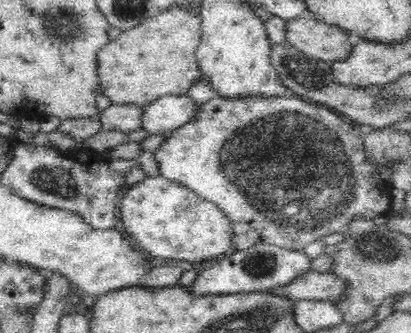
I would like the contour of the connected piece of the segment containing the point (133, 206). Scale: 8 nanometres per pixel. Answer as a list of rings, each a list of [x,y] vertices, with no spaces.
[[[162,174],[130,185],[125,190],[120,206],[123,211],[122,220],[126,233],[130,234],[130,238],[136,240],[144,249],[150,251],[153,256],[190,263],[201,263],[207,260],[220,261],[236,246],[236,241],[234,241],[236,240],[236,228],[230,215],[226,215],[212,201],[201,198],[191,188],[170,180]]]

